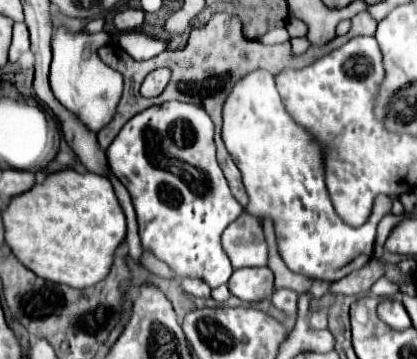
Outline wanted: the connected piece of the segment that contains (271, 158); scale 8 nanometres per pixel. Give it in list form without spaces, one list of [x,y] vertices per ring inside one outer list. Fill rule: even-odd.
[[[264,69],[244,75],[228,93],[222,105],[222,119],[222,141],[242,173],[248,195],[244,213],[272,219],[278,253],[286,267],[294,273],[326,281],[338,281],[350,271],[364,267],[372,257],[376,225],[382,215],[390,213],[392,203],[386,197],[376,197],[374,209],[362,227],[350,227],[334,213],[324,185],[320,147],[314,137],[310,139],[310,133],[294,125],[282,107],[274,75]],[[352,261],[354,269],[344,269]]]

